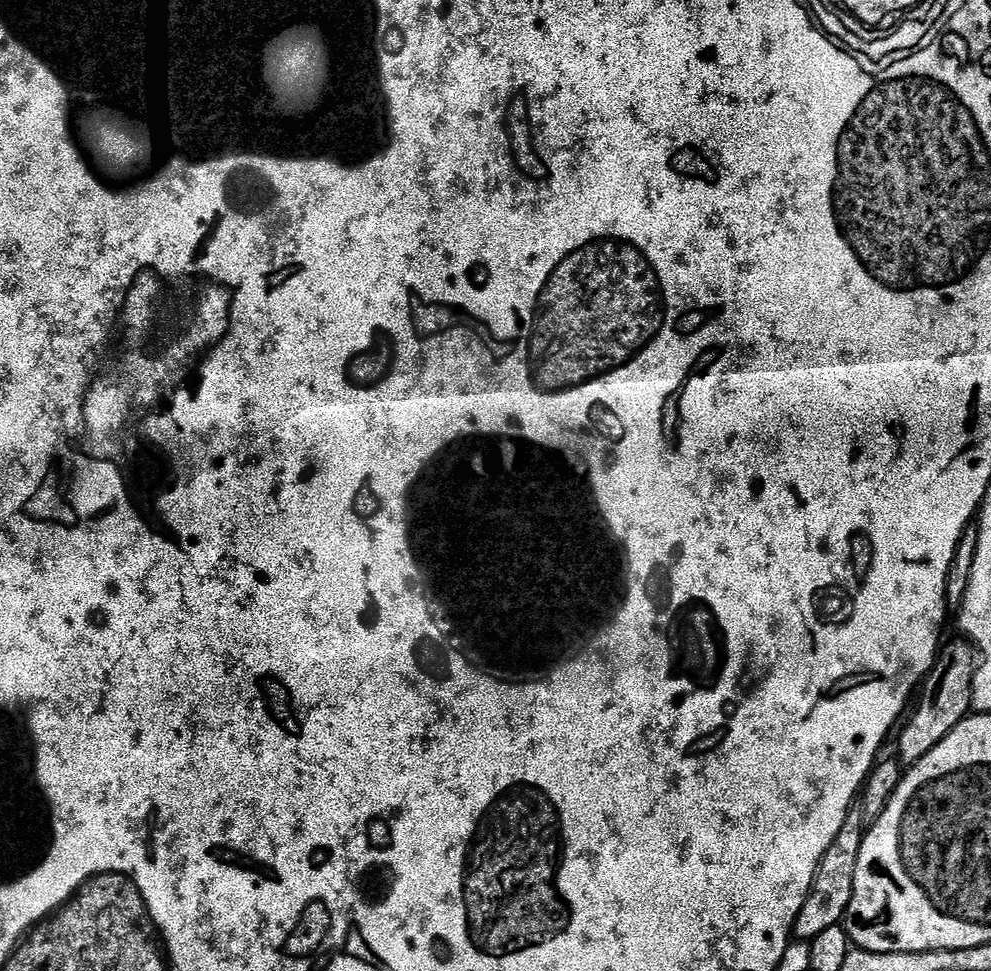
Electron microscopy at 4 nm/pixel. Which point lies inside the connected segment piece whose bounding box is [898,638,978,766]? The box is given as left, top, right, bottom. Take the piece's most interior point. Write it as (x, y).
(945, 701)

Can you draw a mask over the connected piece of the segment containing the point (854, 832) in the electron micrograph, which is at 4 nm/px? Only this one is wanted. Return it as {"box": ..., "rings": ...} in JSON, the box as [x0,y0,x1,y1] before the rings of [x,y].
{"box":[792,806,866,942],"rings":[[[854,806],[848,811],[846,822],[842,822],[842,830],[838,830],[838,838],[830,842],[830,850],[822,854],[822,862],[816,871],[810,894],[798,910],[798,918],[794,922],[792,931],[795,939],[811,942],[830,930],[830,926],[841,923],[847,917],[850,898],[854,898],[854,870],[858,866],[858,853],[862,850],[862,842],[866,831],[866,817],[863,807]]]}

